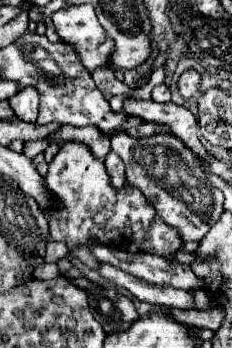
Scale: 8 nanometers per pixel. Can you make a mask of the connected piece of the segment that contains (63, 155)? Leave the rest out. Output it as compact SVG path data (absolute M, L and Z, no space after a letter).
M66 141L60 147L58 155L50 163L46 187L60 201L60 209L54 209L50 215L50 237L66 243L70 249L74 245L86 245L90 237L108 247L134 253L156 253L162 257L170 257L180 249L182 239L178 231L164 225L150 203L146 203L146 197L142 197L142 193L138 193L132 185L126 182L122 191L114 191L110 187L104 161L96 159L84 143Z

